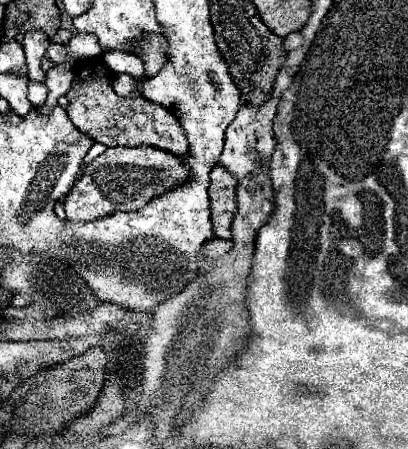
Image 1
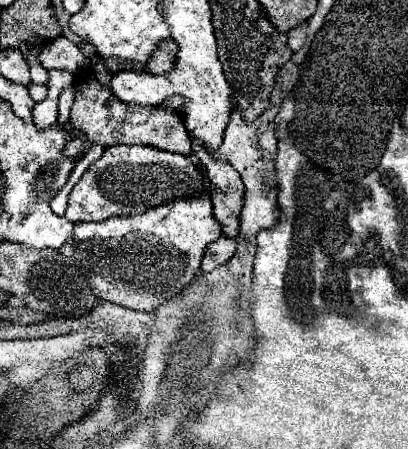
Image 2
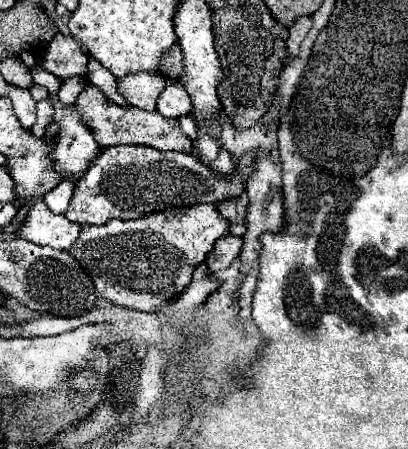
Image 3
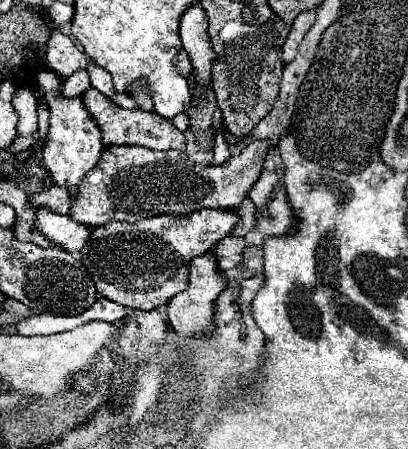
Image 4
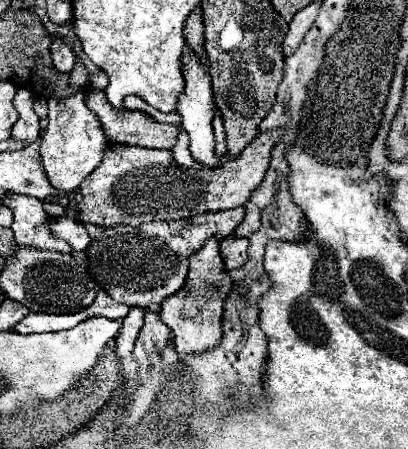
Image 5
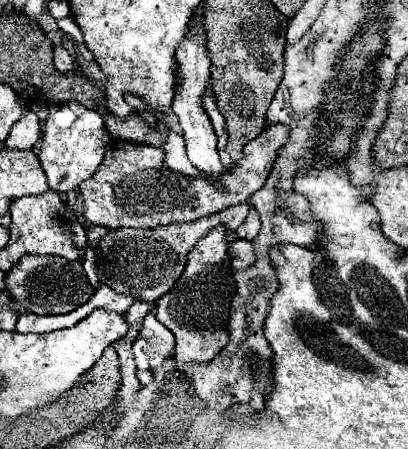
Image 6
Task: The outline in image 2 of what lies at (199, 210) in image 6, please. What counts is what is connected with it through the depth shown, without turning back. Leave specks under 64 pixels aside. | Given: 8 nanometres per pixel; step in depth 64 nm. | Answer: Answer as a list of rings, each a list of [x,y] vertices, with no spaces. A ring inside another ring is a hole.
[[[112,146],[104,150],[72,188],[66,218],[70,222],[102,222],[110,216],[142,214],[150,206],[200,192],[210,194],[210,182],[186,156],[152,146]],[[176,168],[180,168],[180,172]]]

